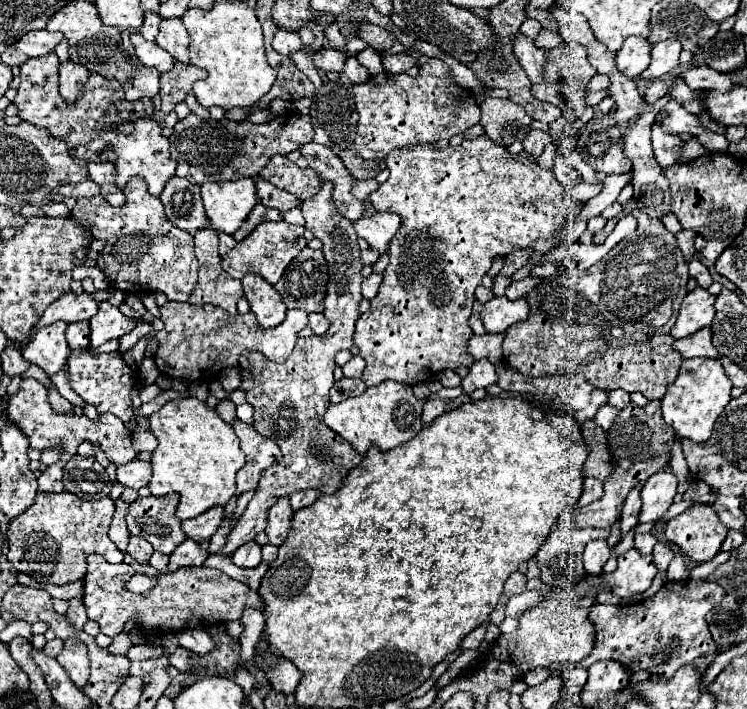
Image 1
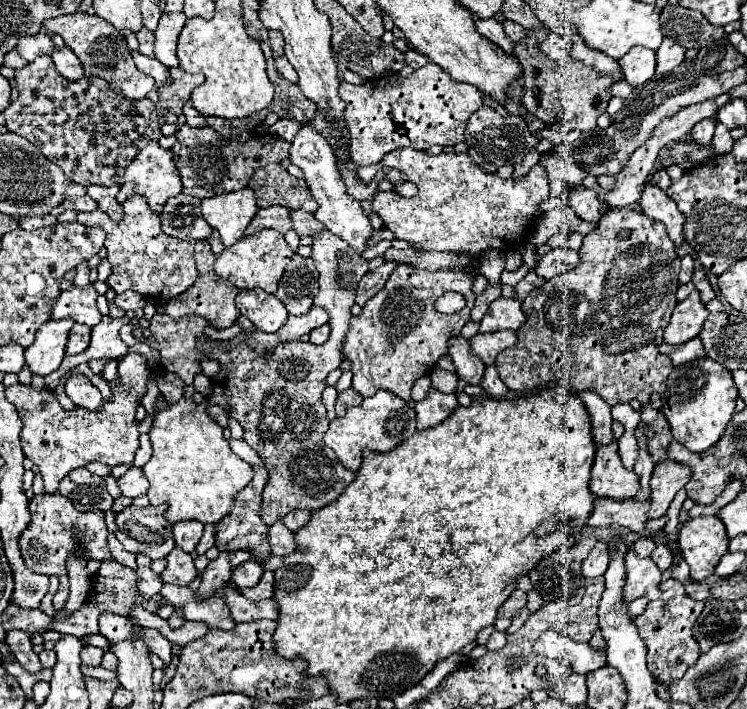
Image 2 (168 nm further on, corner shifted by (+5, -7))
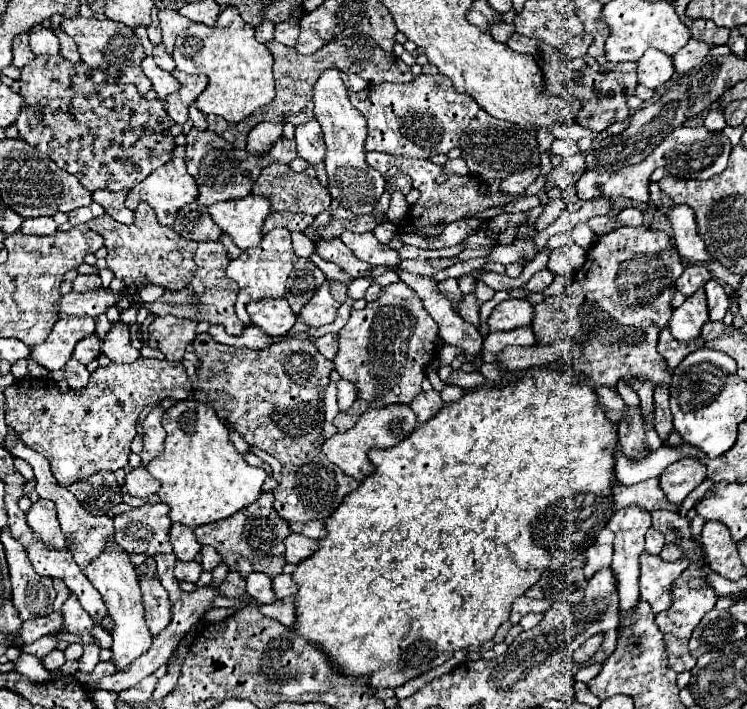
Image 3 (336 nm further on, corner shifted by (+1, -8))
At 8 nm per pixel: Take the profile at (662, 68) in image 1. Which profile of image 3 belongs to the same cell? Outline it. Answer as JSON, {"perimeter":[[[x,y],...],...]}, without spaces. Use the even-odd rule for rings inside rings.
{"perimeter":[[[690,40],[676,56],[674,56],[674,68],[676,72],[688,72],[692,70],[694,66],[698,66],[712,50],[714,46],[712,44],[706,44],[706,42],[700,42],[700,40]]]}

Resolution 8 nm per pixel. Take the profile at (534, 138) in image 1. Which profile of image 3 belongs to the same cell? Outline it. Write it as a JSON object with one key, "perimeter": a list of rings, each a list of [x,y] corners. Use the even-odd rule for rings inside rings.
{"perimeter":[[[532,168],[532,170],[524,170],[524,172],[518,172],[518,174],[512,174],[510,178],[502,180],[500,190],[504,194],[510,194],[510,196],[522,196],[524,190],[538,178],[538,174],[540,174],[540,168]]]}

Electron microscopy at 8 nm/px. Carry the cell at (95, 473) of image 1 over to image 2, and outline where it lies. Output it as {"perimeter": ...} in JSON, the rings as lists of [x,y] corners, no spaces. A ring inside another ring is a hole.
{"perimeter":[[[78,467],[70,471],[60,481],[60,495],[68,497],[78,511],[108,511],[112,509],[112,497],[106,489],[102,477],[90,473],[86,467]]]}

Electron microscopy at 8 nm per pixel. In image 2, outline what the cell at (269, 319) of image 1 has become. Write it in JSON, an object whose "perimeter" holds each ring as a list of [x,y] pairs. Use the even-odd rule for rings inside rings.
{"perimeter":[[[242,289],[236,295],[236,307],[242,315],[246,315],[252,321],[252,325],[258,331],[264,333],[278,331],[288,319],[282,301],[278,301],[274,295],[268,295],[262,289]]]}

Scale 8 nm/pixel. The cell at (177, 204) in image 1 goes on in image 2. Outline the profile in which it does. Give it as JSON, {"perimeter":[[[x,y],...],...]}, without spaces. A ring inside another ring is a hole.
{"perimeter":[[[186,193],[170,197],[160,217],[162,217],[162,231],[170,237],[184,241],[200,241],[212,235],[212,227],[202,217],[200,201]]]}

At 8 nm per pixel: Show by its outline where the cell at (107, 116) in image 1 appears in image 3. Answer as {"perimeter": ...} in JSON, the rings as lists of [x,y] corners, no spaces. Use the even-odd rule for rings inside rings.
{"perimeter":[[[36,56],[30,66],[22,68],[20,78],[20,94],[24,98],[22,114],[16,120],[20,130],[20,138],[30,146],[42,150],[48,158],[52,158],[62,170],[80,178],[82,186],[90,192],[98,188],[106,188],[110,192],[130,190],[142,178],[150,176],[158,166],[166,164],[172,158],[174,136],[170,134],[170,118],[166,118],[162,100],[146,100],[138,94],[136,86],[126,86],[122,82],[114,82],[114,78],[104,74],[104,84],[100,86],[98,70],[90,70],[84,62],[72,64],[66,58],[58,56]]]}

